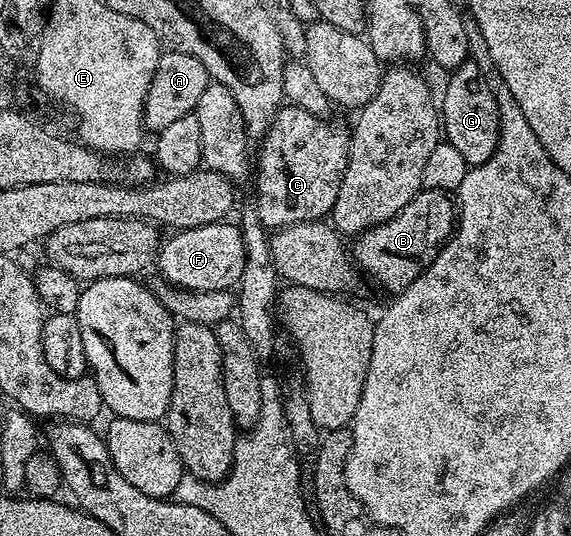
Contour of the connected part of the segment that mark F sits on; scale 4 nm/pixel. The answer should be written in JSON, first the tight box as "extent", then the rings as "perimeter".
{"extent":[156,223,244,291],"perimeter":[[[219,223],[175,232],[171,241],[161,242],[156,256],[156,268],[161,276],[179,289],[196,291],[233,290],[244,271],[244,239],[237,224]]]}

